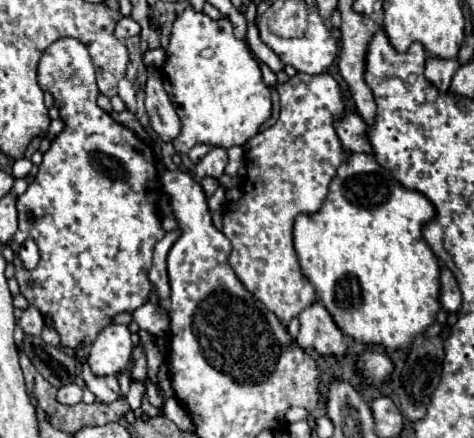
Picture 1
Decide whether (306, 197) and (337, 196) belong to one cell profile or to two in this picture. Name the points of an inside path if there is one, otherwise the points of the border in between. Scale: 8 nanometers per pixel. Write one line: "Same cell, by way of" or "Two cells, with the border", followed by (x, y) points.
Two cells, with the border (293, 235), (296, 217), (299, 217), (301, 214), (311, 215), (317, 213), (322, 208), (330, 183), (337, 175), (337, 170), (342, 163), (349, 159)

